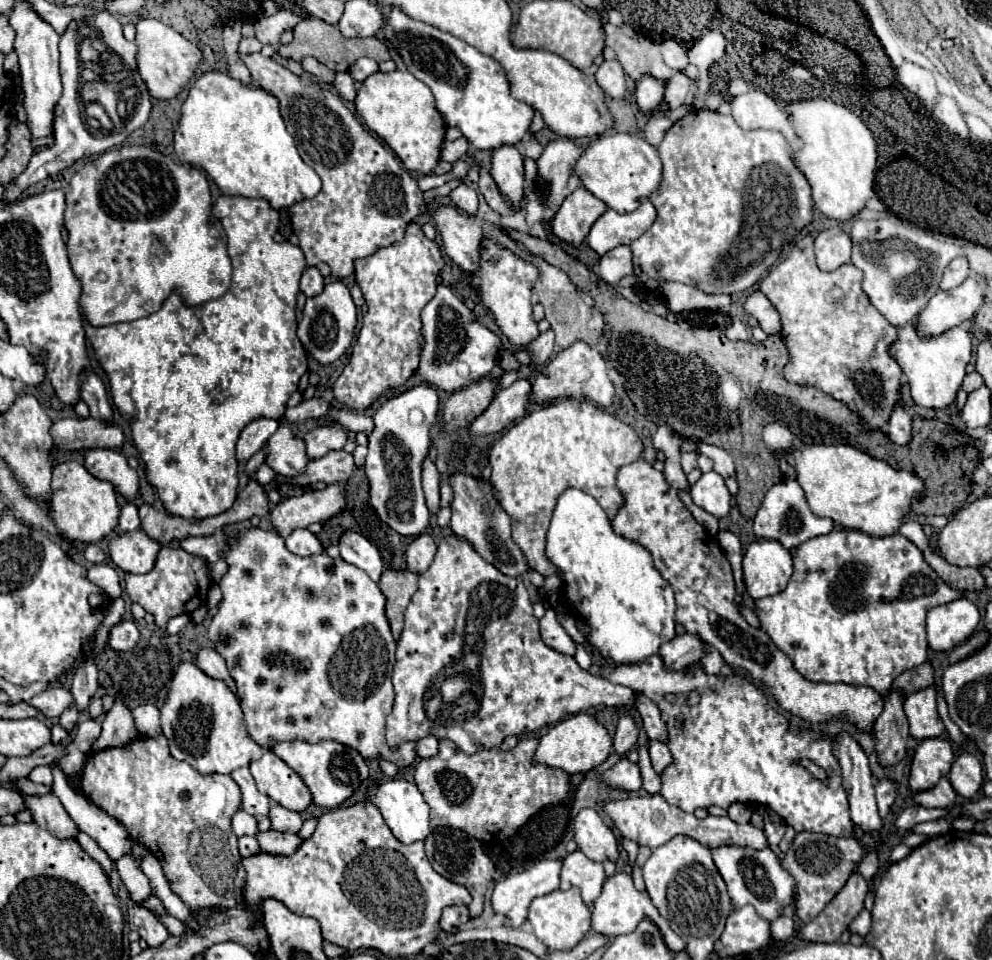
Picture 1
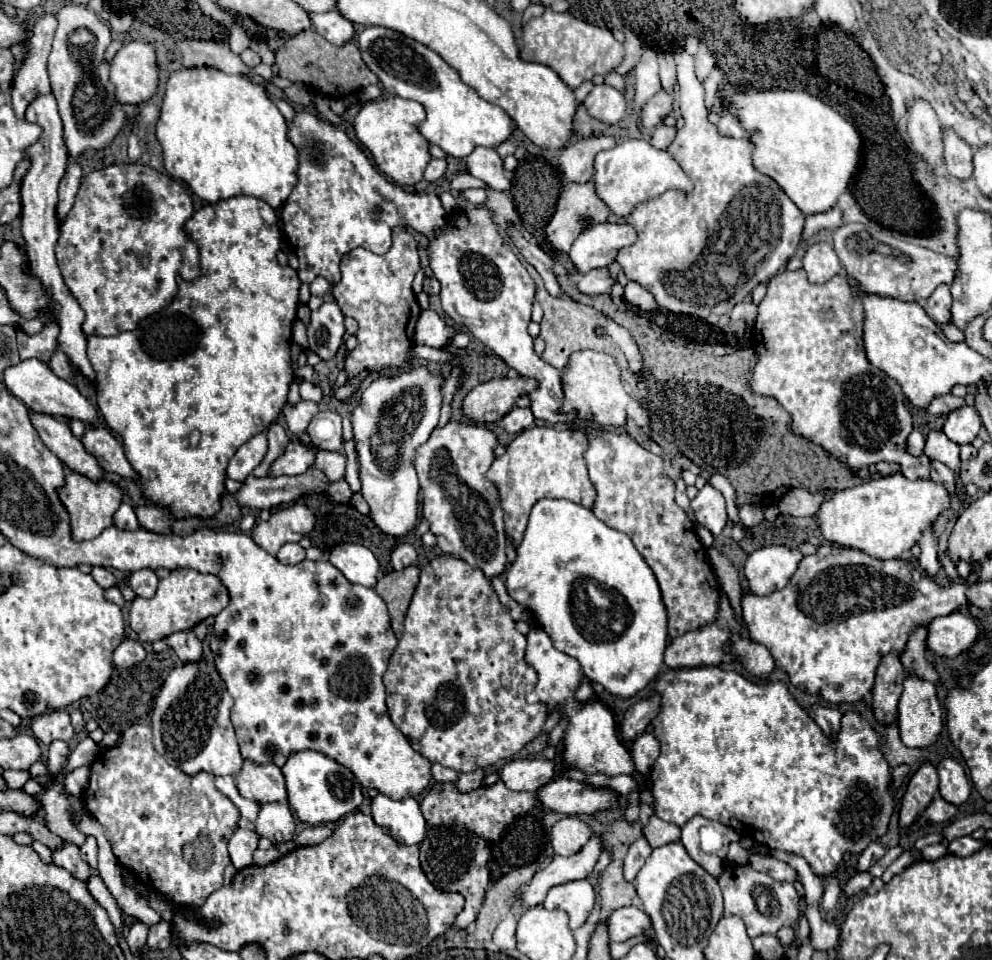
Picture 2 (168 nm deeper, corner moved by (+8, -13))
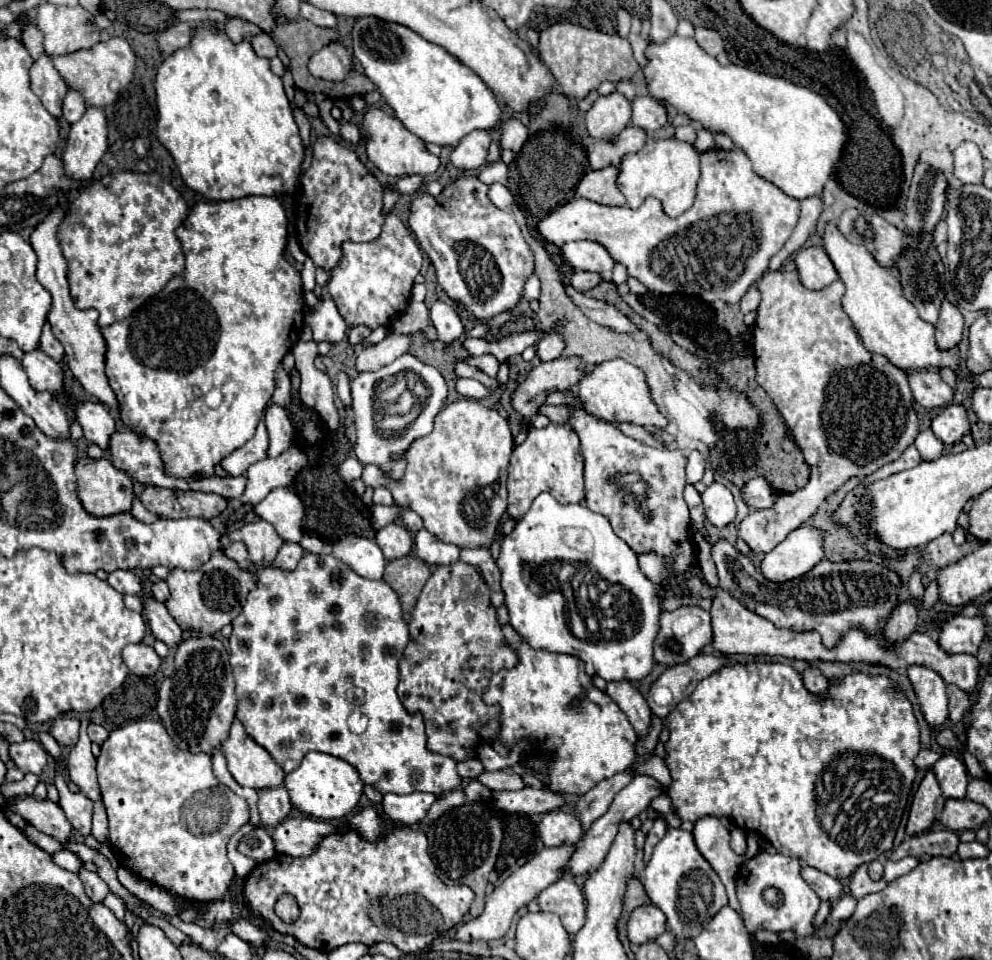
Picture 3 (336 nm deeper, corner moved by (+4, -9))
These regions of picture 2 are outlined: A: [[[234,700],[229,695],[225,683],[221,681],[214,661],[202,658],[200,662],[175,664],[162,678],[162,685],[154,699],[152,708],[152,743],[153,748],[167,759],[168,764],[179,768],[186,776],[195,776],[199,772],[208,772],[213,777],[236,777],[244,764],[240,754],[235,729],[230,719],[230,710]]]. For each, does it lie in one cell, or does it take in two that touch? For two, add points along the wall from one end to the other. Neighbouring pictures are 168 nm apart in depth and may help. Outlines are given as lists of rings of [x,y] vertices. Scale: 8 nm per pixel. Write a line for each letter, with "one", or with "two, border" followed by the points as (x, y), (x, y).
A: one

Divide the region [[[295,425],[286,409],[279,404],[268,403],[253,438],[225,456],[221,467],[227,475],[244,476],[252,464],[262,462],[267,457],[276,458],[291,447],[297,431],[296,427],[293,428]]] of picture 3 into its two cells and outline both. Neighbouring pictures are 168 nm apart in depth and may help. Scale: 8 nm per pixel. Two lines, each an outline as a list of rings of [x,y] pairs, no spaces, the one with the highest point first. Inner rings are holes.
[[[268,403],[262,421],[268,432],[268,457],[276,458],[291,447],[297,431],[297,428],[293,426],[296,424],[291,421],[288,411],[275,403]]]
[[[260,421],[256,426],[253,438],[241,448],[230,452],[221,460],[221,467],[227,475],[244,476],[247,468],[256,462],[262,462],[268,457],[268,432],[264,421]]]

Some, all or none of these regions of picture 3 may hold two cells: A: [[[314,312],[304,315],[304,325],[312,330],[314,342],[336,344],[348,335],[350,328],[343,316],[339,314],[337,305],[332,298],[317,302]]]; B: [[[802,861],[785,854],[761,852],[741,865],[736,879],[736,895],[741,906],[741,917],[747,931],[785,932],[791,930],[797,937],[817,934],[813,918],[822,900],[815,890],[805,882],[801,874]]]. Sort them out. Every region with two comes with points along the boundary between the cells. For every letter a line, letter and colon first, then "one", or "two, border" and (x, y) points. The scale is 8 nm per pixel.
A: one
B: one

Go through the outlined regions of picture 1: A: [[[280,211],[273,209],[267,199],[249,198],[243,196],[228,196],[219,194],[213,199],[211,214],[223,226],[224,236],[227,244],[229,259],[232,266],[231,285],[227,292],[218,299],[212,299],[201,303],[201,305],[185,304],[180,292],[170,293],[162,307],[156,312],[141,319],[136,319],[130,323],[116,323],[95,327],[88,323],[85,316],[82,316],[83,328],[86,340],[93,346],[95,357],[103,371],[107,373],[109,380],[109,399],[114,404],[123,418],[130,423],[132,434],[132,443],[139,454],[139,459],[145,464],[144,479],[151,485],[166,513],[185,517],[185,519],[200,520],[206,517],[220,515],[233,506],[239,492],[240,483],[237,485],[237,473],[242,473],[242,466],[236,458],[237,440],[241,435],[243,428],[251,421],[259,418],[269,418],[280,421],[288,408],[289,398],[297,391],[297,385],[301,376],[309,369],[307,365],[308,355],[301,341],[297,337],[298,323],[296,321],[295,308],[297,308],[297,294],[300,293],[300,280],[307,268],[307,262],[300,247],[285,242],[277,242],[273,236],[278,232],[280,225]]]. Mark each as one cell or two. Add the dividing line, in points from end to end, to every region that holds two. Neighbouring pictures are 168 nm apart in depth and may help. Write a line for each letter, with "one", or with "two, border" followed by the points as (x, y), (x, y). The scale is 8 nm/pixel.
A: one

